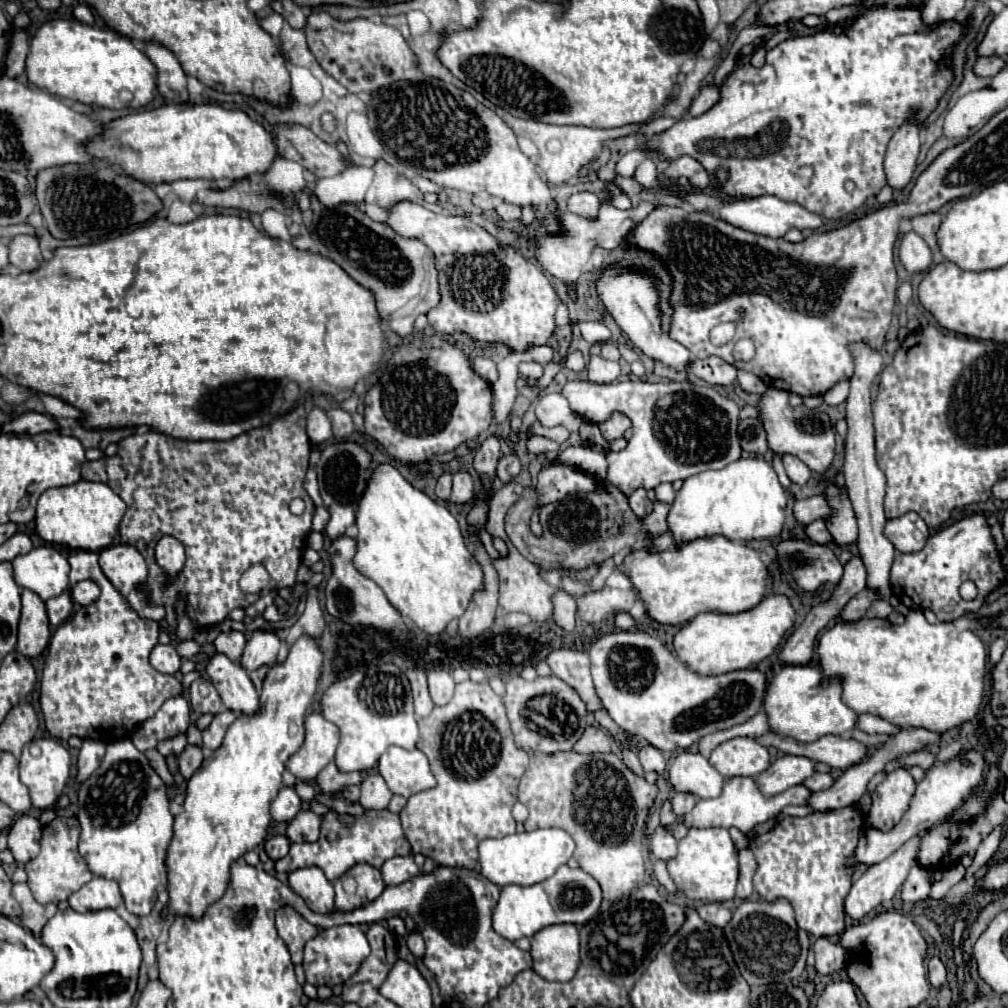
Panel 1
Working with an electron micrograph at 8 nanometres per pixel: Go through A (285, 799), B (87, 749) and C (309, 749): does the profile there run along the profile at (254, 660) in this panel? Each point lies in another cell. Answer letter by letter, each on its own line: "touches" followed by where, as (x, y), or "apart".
A: apart
B: apart
C: apart

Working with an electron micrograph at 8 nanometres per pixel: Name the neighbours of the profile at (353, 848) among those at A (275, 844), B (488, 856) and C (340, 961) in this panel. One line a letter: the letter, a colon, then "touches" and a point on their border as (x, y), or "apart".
A: touches (285, 854)
B: apart
C: apart

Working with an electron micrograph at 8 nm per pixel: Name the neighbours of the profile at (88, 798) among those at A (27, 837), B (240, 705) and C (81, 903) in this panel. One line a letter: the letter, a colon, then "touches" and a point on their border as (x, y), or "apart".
A: apart
B: apart
C: touches (117, 885)

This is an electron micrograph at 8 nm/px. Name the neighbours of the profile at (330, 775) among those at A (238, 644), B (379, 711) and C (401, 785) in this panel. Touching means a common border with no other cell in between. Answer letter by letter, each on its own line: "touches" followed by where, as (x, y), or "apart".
A: apart
B: touches (347, 771)
C: apart

